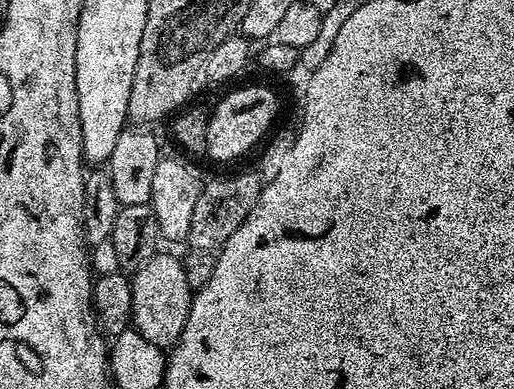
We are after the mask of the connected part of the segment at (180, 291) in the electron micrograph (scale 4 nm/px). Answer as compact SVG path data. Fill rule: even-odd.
M160 253L154 255L141 269L130 276L133 289L133 309L131 322L134 330L145 337L145 341L153 341L153 345L170 349L178 343L185 329L185 321L191 312L193 290L187 278L183 259L178 255Z

